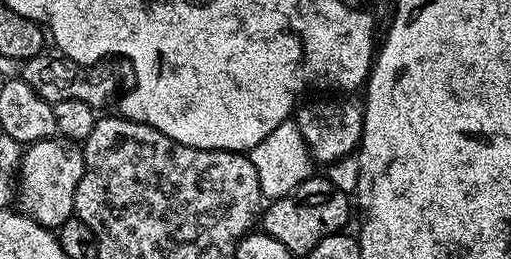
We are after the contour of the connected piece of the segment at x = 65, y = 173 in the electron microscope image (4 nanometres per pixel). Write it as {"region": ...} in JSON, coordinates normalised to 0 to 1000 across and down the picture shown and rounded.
{"region":[[[102,529],[59,556],[47,579],[33,664],[33,784],[39,784],[43,826],[82,876],[115,880],[129,846],[147,830],[151,714],[159,714],[164,653],[160,564],[145,537]]]}

